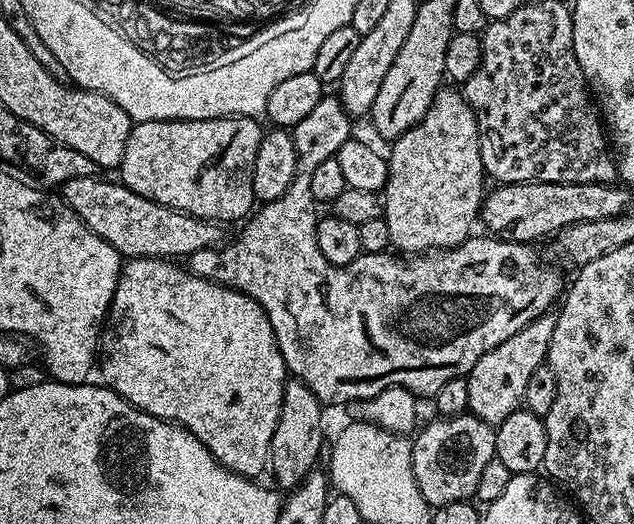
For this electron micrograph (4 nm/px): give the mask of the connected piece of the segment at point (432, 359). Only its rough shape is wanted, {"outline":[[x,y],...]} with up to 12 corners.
{"outline":[[313,170],[297,171],[186,268],[263,306],[288,374],[343,407],[434,395],[565,289],[530,244],[406,259],[317,247]]}

